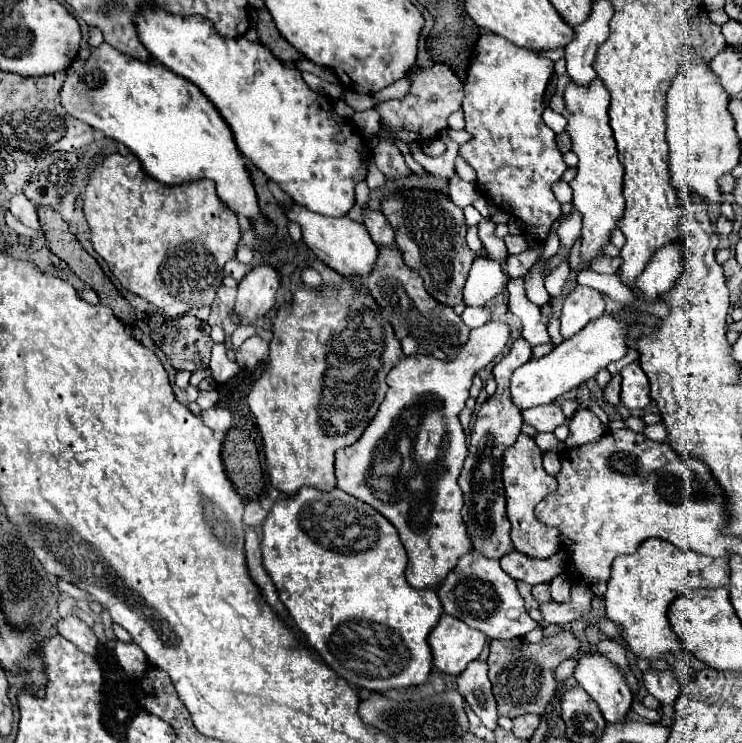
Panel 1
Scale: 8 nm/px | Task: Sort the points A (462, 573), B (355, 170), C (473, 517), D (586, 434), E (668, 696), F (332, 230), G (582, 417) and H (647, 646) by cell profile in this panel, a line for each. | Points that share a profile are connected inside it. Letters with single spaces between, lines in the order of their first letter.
A
B
C
D G
E
F
H

